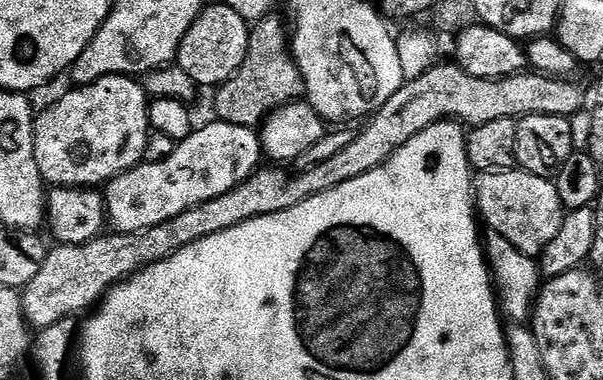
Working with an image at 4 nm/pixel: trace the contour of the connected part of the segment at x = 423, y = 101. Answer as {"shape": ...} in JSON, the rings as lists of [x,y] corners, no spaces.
{"shape":[[[456,63],[432,65],[426,73],[419,75],[419,79],[411,79],[401,85],[399,91],[395,91],[395,95],[391,95],[391,99],[387,99],[387,103],[383,103],[383,107],[364,122],[364,125],[366,124],[365,130],[361,134],[358,132],[353,141],[347,143],[347,147],[343,147],[343,151],[339,151],[339,155],[334,155],[332,159],[327,159],[324,163],[319,163],[310,169],[294,172],[294,177],[289,177],[288,171],[285,170],[288,168],[285,167],[269,167],[273,169],[261,167],[243,183],[239,183],[239,187],[235,187],[207,203],[199,203],[195,207],[183,211],[183,215],[175,215],[175,219],[171,219],[159,227],[151,227],[138,233],[109,231],[87,243],[79,243],[78,245],[54,244],[46,252],[43,267],[39,267],[39,275],[35,275],[35,279],[31,279],[31,283],[26,285],[20,294],[21,312],[25,314],[26,322],[32,328],[34,325],[34,330],[37,331],[51,327],[65,317],[77,317],[81,315],[84,309],[86,311],[92,310],[109,290],[127,280],[128,277],[134,277],[139,270],[146,269],[151,263],[159,263],[163,259],[175,255],[175,251],[179,251],[199,239],[207,239],[207,235],[227,231],[227,227],[235,227],[252,217],[262,217],[279,211],[287,211],[323,191],[331,191],[351,179],[359,179],[359,175],[367,175],[367,171],[379,167],[392,153],[399,151],[399,147],[403,147],[407,143],[407,139],[419,135],[419,131],[431,127],[437,121],[450,120],[465,127],[476,127],[504,117],[520,119],[527,115],[559,115],[560,117],[572,118],[573,113],[579,112],[581,108],[584,110],[587,105],[587,93],[584,93],[575,82],[576,80],[573,79],[545,77],[541,73],[532,71],[516,73],[513,77],[479,79],[478,77],[469,77],[467,71],[463,71]]]}

